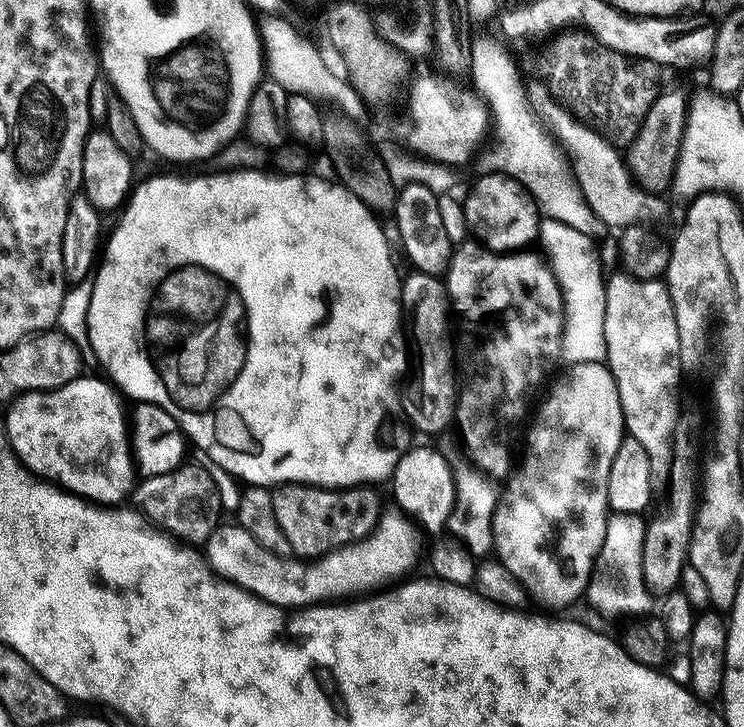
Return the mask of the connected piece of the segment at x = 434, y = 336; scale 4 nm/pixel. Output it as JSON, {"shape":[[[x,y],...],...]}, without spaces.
{"shape":[[[415,270],[409,273],[409,276],[403,277],[400,286],[400,306],[406,313],[407,323],[408,320],[412,323],[412,336],[420,351],[420,392],[424,401],[420,404],[420,417],[416,424],[424,432],[440,432],[453,421],[456,393],[455,385],[452,386],[452,364],[448,352],[450,305],[445,285],[437,277]]]}

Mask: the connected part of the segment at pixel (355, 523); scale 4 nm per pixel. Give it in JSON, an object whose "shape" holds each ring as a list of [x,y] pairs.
{"shape":[[[291,483],[273,487],[271,494],[278,526],[282,526],[293,553],[300,558],[319,558],[345,544],[365,540],[376,531],[382,517],[376,491],[372,486],[318,488],[314,484]]]}

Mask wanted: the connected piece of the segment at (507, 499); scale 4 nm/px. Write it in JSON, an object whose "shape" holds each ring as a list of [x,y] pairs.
{"shape":[[[607,363],[573,364],[567,370],[569,372],[561,371],[551,381],[548,397],[539,401],[540,409],[538,404],[536,417],[535,412],[531,417],[532,425],[531,420],[527,425],[528,449],[524,452],[524,465],[509,478],[504,492],[502,488],[492,515],[495,559],[518,578],[533,601],[548,608],[564,608],[585,595],[596,556],[606,538],[610,517],[607,479],[611,462],[626,437],[618,386]]]}

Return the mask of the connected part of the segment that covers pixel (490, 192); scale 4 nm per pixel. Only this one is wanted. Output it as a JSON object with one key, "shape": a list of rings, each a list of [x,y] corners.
{"shape":[[[503,171],[488,172],[476,180],[476,185],[462,200],[467,231],[492,252],[524,250],[540,235],[542,213],[531,193]]]}

